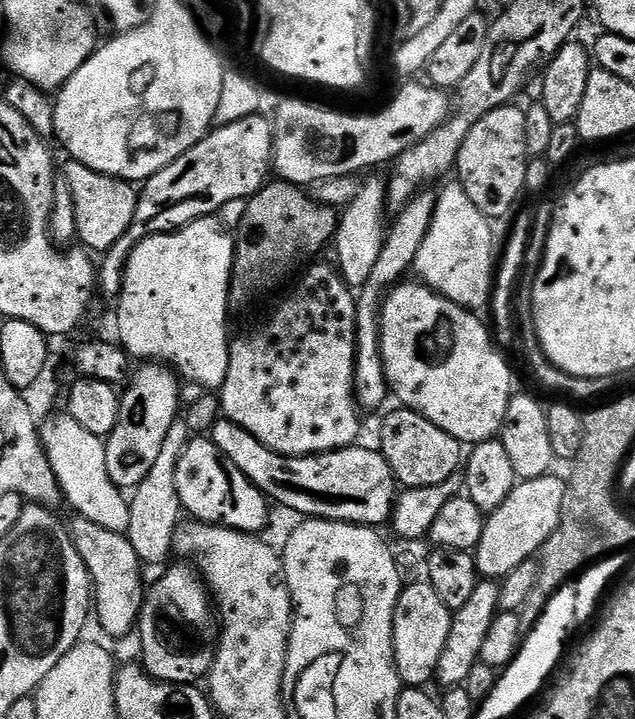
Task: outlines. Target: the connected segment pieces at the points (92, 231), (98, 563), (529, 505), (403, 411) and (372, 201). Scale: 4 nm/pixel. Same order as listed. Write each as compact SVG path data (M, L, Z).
M83 166L75 170L77 172L67 173L66 179L72 187L72 197L76 203L76 234L87 249L103 254L110 250L110 246L114 246L114 242L118 242L118 238L122 238L122 234L126 234L126 230L130 230L138 210L140 193L135 183L117 180L114 176L103 176L102 173Z
M83 518L74 524L74 539L87 562L94 585L94 608L100 612L100 624L112 636L124 636L137 627L144 610L146 583L140 573L142 563L134 546L123 532L111 532Z
M556 474L520 480L508 501L485 519L482 538L474 549L476 569L480 571L481 577L503 578L518 566L531 561L543 549L544 543L560 531L566 516L564 499L569 499L569 496L569 485L564 485Z
M400 406L397 412L392 412L385 418L384 437L378 443L378 448L387 457L397 481L405 489L438 486L453 479L457 475L456 471L462 468L460 441L408 406Z
M383 179L368 180L359 185L354 199L343 209L340 225L336 227L334 249L340 259L338 271L353 290L362 290L370 282L370 274L374 274L374 266L382 255L382 246L386 235L386 184Z

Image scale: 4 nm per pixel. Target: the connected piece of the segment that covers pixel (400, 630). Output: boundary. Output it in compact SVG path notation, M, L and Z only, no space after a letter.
M421 582L421 584L412 584L409 588L407 585L401 591L400 605L396 607L396 669L401 681L407 687L419 688L428 686L430 682L433 683L436 667L442 658L442 652L446 650L446 642L450 638L453 621L453 609L448 608L446 602L442 602L438 590L434 590L432 584Z

